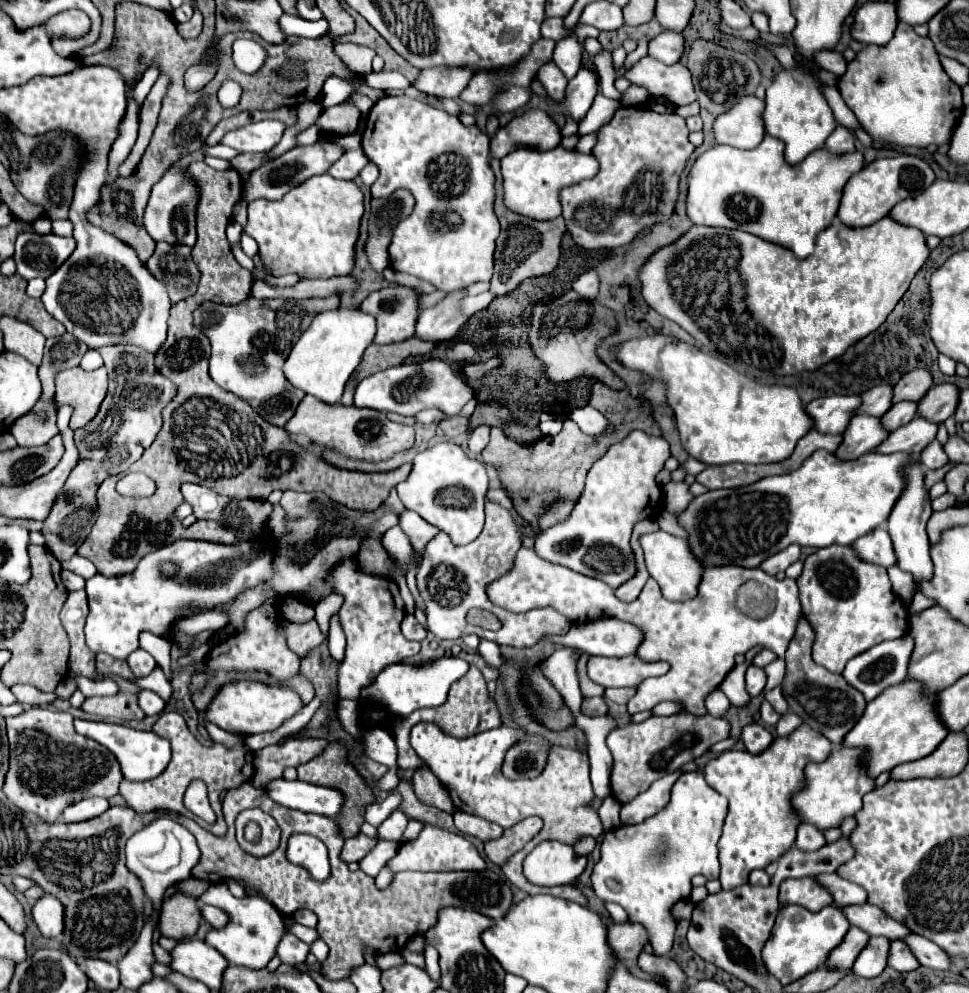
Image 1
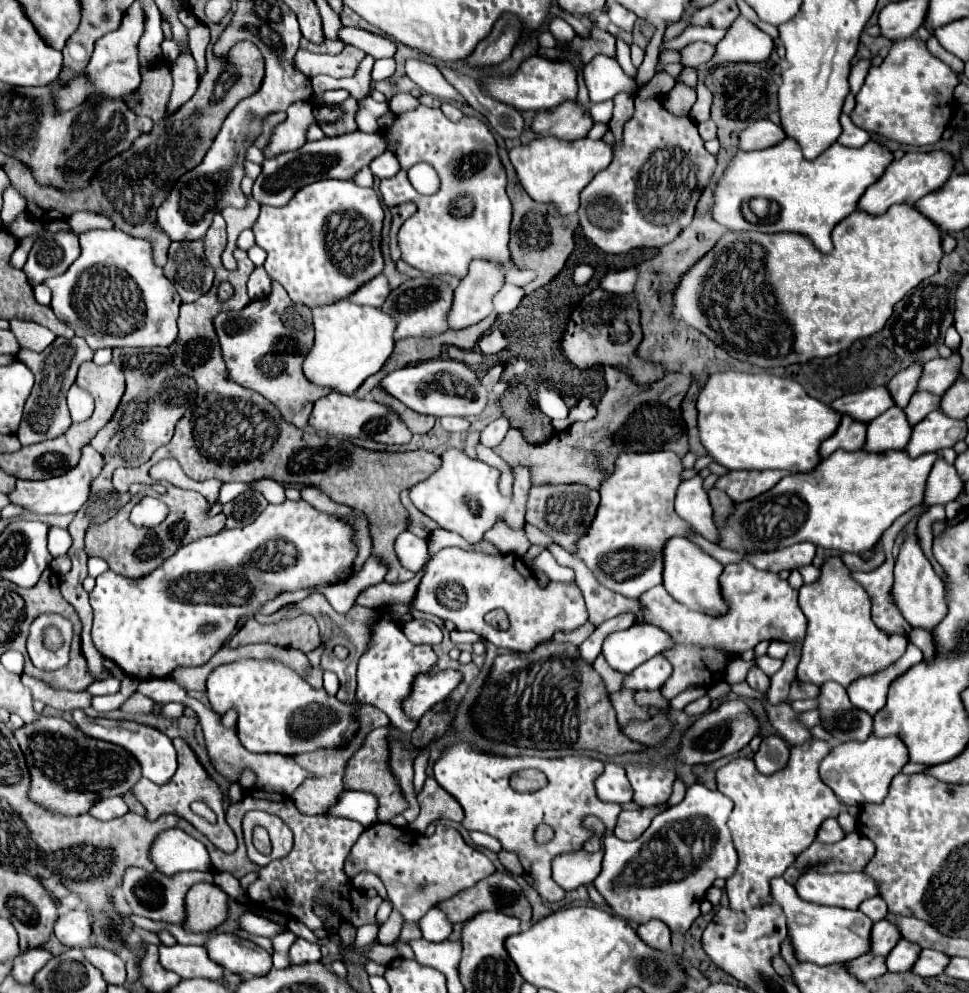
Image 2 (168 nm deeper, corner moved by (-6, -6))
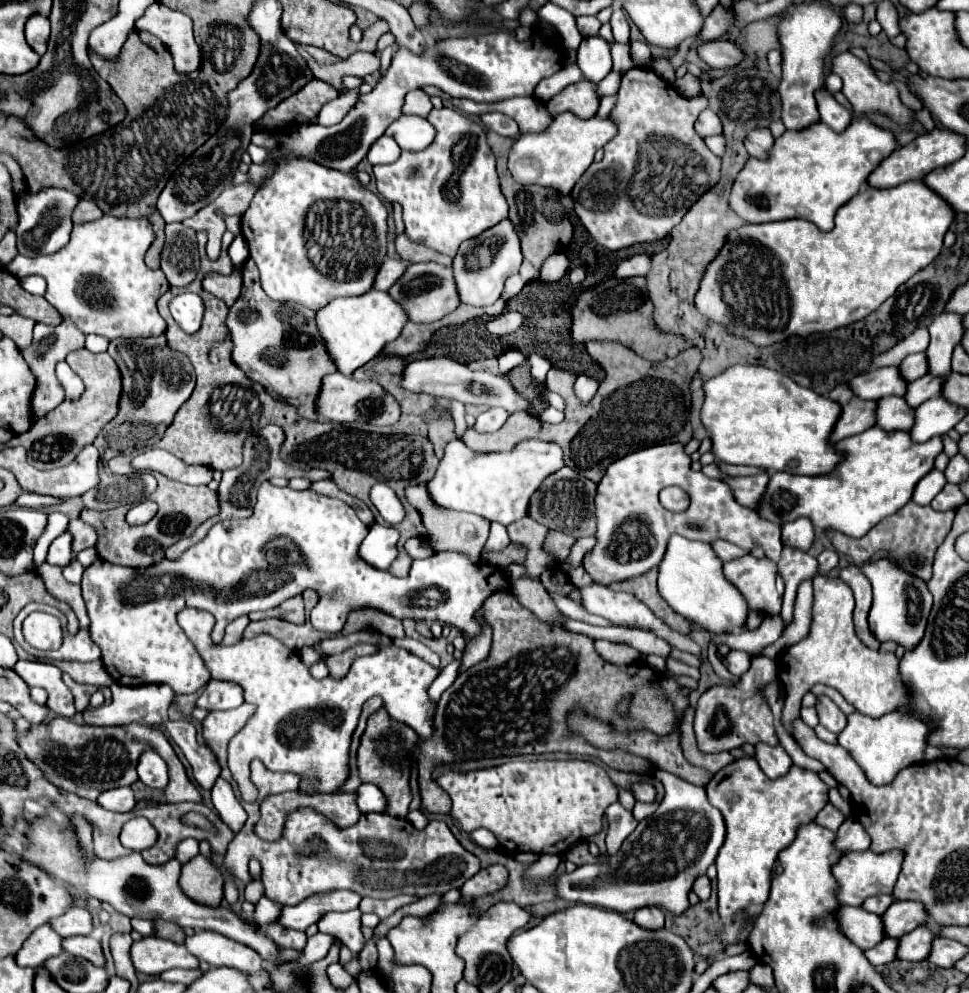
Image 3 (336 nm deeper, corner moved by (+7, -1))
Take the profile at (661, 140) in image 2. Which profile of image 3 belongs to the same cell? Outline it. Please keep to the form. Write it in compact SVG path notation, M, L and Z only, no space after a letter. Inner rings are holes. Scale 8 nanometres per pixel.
M635 67L623 75L617 103L609 113L609 119L613 119L613 123L617 125L617 135L603 147L603 159L599 163L593 163L571 191L571 197L575 201L575 215L589 231L593 241L609 251L619 251L635 243L667 237L671 229L683 219L691 203L719 179L721 159L705 147L703 139L693 129L697 115L707 107L705 97L701 95L695 99L683 99L673 87L663 85L671 83L663 81L651 69ZM633 203L643 203L643 213L639 213Z

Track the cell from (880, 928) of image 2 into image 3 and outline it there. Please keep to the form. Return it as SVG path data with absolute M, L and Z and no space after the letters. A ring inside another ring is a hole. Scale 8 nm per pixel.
M895 901L895 903L881 915L885 937L899 939L901 935L913 931L913 929L917 927L917 923L921 923L921 919L927 919L925 909L921 909L921 903Z

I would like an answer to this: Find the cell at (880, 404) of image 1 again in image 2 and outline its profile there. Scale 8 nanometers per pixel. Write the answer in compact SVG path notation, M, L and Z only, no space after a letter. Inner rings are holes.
M912 366L912 368L906 368L906 370L898 372L898 376L894 376L894 380L888 382L888 388L890 388L890 394L896 402L896 406L906 408L910 396L918 388L920 374L922 374L922 366Z

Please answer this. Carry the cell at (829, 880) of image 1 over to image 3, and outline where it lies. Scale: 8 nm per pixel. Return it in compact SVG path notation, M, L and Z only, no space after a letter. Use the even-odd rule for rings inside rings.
M873 895L873 897L865 899L861 907L863 907L865 911L869 911L869 913L875 913L875 915L883 915L891 903L893 903L891 895Z

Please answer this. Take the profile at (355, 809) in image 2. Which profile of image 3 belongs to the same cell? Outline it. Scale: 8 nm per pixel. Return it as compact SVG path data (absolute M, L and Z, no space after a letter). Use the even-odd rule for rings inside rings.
M363 783L357 791L357 809L361 813L381 813L385 811L385 795L381 795L381 791L371 785L371 783Z

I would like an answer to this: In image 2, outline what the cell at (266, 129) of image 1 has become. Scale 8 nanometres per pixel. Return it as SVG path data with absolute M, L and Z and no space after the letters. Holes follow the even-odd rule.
M296 102L288 108L288 118L284 124L280 124L274 130L272 142L266 148L266 158L276 156L280 152L286 150L296 150L302 148L302 144L306 144L306 134L308 128L314 124L314 114L312 108L304 102Z

